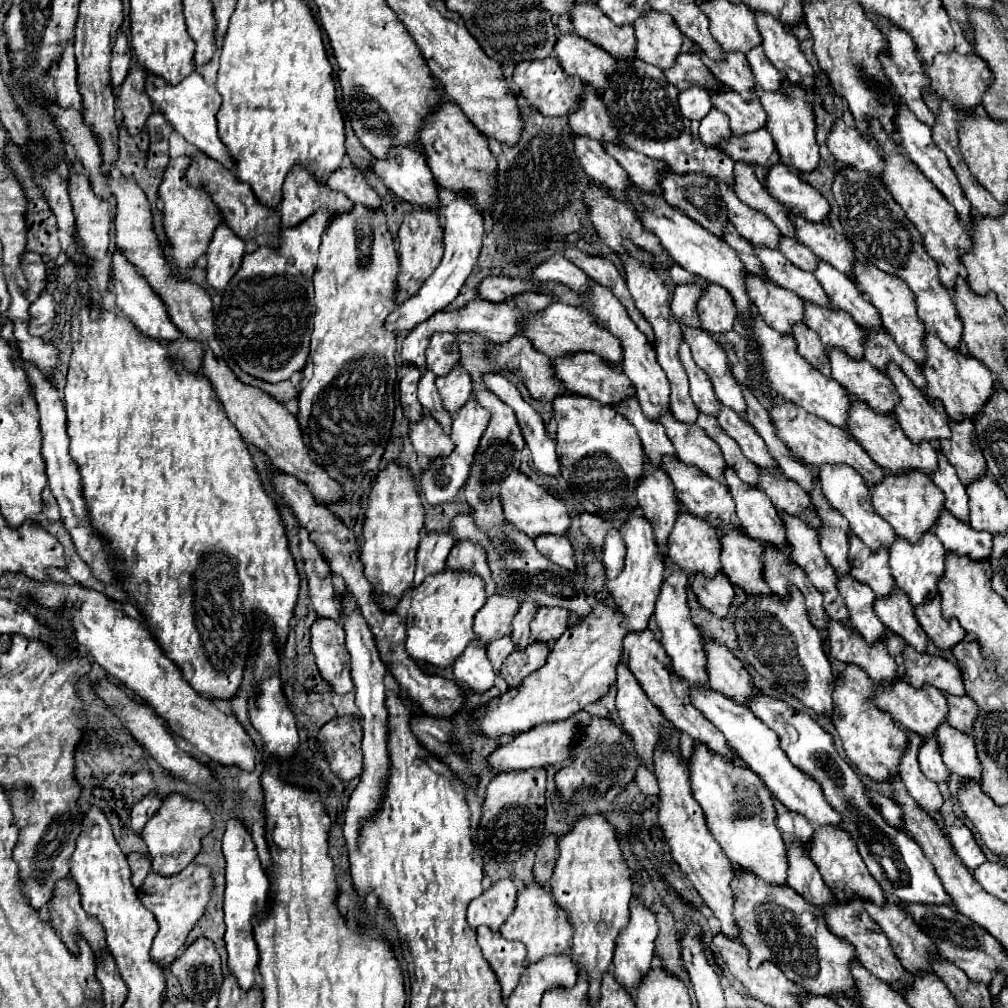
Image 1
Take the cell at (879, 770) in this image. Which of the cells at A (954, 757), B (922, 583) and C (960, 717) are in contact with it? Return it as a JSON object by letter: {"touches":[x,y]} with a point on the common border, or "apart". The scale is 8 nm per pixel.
{"A":"apart","B":"apart","C":"apart"}

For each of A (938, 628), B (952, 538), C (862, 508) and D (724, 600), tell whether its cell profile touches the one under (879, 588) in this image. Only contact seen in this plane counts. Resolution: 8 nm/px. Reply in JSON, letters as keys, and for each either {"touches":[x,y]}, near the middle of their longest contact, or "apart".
{"A":"apart","B":"apart","C":{"touches":[867,545]},"D":"apart"}

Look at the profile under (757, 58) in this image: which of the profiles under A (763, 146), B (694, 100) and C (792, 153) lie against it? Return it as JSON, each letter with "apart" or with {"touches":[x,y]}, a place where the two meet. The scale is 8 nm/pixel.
{"A":"apart","B":"apart","C":{"touches":[770,91]}}

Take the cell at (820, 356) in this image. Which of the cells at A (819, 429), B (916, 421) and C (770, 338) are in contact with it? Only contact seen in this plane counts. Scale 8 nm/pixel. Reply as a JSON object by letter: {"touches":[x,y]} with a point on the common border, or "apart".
{"A":"apart","B":"apart","C":{"touches":[808,361]}}

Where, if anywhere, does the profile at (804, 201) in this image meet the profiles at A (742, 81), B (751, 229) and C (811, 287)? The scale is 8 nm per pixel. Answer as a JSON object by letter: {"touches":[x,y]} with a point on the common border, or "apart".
{"A":"apart","B":"apart","C":"apart"}

